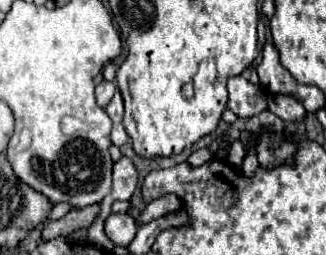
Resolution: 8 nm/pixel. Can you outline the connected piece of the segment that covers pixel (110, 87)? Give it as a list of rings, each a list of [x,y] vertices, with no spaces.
[[[103,80],[103,82],[95,88],[95,100],[97,100],[97,104],[99,104],[101,108],[105,108],[105,106],[109,104],[109,100],[111,100],[113,92],[115,92],[115,84],[113,84],[113,82],[105,82],[105,80]]]

